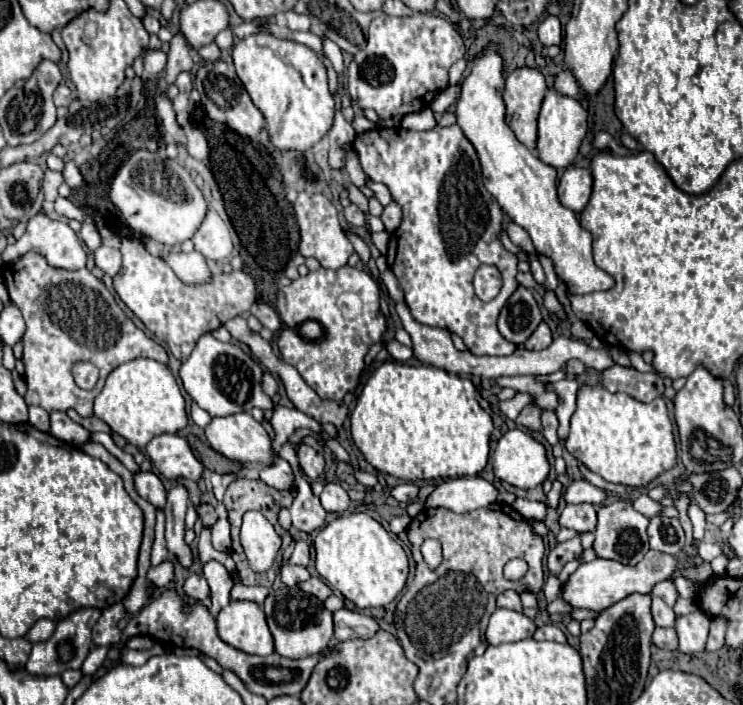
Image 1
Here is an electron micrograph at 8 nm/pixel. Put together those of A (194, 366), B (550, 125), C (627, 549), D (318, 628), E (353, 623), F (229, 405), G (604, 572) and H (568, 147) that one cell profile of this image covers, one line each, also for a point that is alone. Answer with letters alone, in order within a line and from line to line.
A F
B H
C
D
E
G

